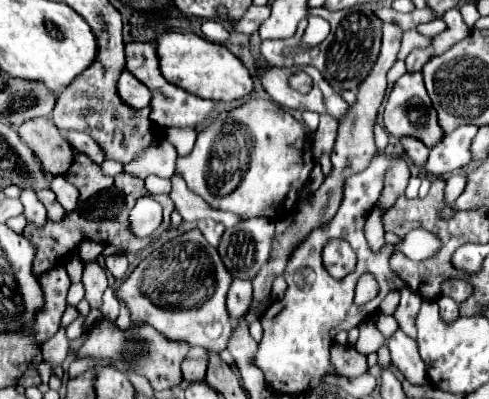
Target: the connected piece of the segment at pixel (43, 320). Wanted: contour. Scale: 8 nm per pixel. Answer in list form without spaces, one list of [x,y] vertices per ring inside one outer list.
[[[56,265],[50,271],[42,273],[38,281],[44,291],[44,305],[40,311],[36,311],[32,333],[36,343],[44,345],[60,329],[60,317],[66,309],[66,293],[70,287],[70,279],[66,269],[62,265]]]

